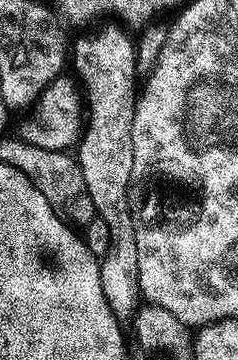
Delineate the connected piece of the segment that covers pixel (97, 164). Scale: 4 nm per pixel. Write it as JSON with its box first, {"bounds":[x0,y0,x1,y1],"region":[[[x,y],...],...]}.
{"bounds":[70,25,142,325],"region":[[[120,25],[104,27],[93,35],[84,35],[73,42],[70,47],[70,67],[83,89],[86,98],[86,122],[84,133],[78,144],[78,162],[82,169],[82,178],[86,180],[86,190],[90,192],[90,201],[94,201],[96,218],[106,221],[110,228],[110,249],[99,256],[100,280],[102,293],[106,293],[106,305],[110,305],[110,313],[122,325],[128,325],[136,318],[136,312],[142,306],[140,282],[138,281],[138,241],[136,240],[136,217],[134,199],[128,194],[132,191],[134,180],[134,109],[138,98],[138,79],[136,83],[136,47],[127,30]]]}

